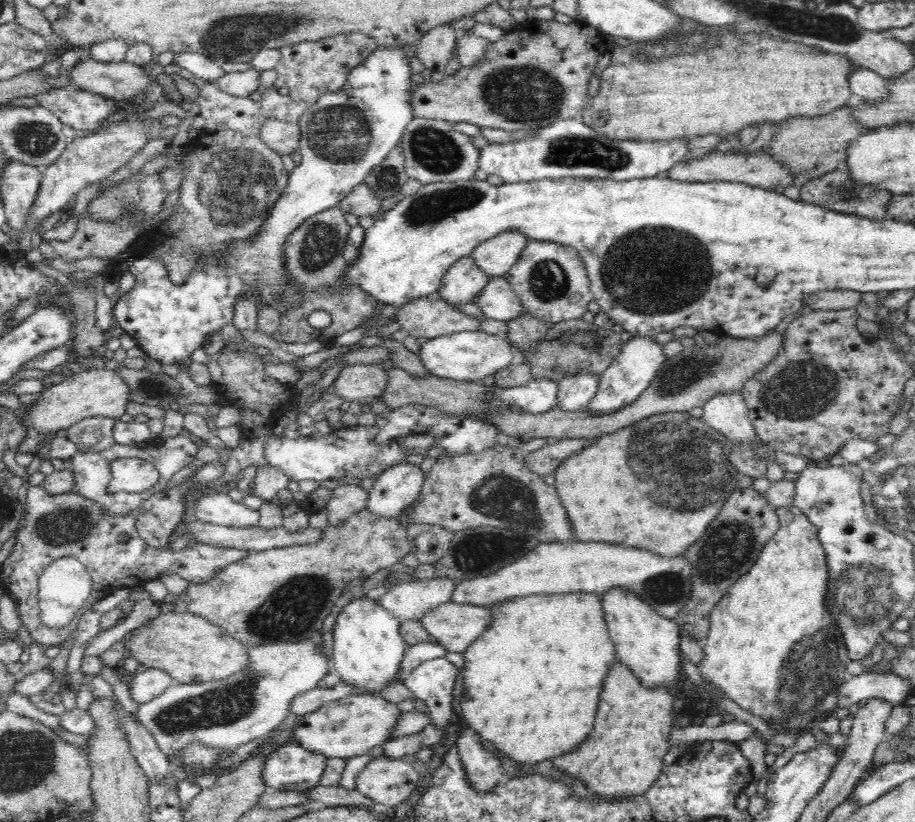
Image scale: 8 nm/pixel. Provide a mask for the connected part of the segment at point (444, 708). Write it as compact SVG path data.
M444 658L420 664L403 681L416 699L425 702L432 724L445 727L452 716L453 690L458 677L458 667Z

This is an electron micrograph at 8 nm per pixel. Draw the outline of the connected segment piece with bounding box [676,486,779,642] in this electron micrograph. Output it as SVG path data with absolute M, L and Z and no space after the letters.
M737 488L724 502L718 516L710 523L700 540L691 544L684 556L692 565L692 594L680 610L676 623L698 642L706 640L710 630L710 613L732 584L744 576L756 562L761 548L779 531L779 518L766 496L753 489Z

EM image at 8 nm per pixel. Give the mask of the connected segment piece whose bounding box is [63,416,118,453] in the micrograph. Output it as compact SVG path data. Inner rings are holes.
M102 416L84 418L82 421L66 429L63 434L68 437L68 440L71 440L80 448L79 452L102 452L115 443L113 430L114 424L116 424L117 421L118 420L114 418ZM81 432L94 432L98 439L97 443L90 448L85 447L79 439Z

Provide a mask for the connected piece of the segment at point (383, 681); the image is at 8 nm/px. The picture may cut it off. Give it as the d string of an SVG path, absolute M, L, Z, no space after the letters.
M366 595L356 597L344 606L333 628L333 661L341 681L360 688L363 694L379 697L382 690L400 683L397 674L408 647L399 630L401 623L380 603Z

